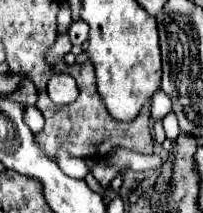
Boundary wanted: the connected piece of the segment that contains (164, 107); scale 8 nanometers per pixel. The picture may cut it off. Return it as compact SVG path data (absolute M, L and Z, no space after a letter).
M157 88L153 94L153 112L151 114L153 114L153 118L163 118L169 112L171 112L171 100L161 88Z

